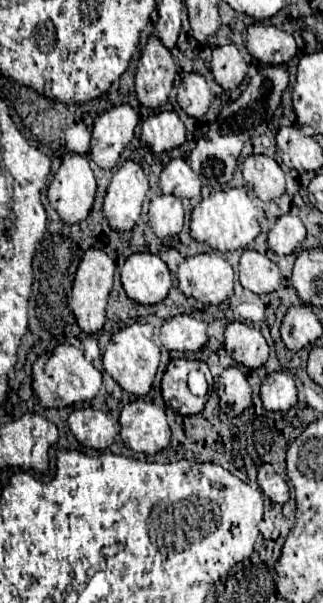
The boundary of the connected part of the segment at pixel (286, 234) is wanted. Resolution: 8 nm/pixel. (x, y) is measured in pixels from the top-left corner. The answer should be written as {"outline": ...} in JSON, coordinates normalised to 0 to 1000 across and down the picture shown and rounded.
{"outline":[[[867,358],[830,385],[830,411],[854,421],[904,421],[947,395],[947,378],[923,358]]]}

